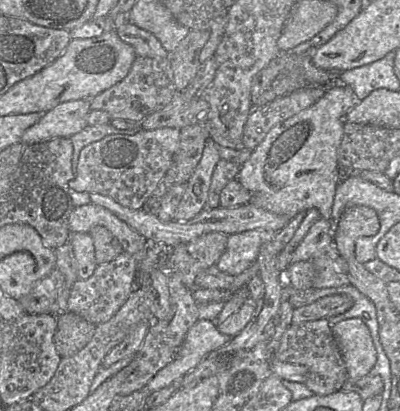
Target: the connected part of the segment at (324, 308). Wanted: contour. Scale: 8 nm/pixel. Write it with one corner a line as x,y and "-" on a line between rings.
348,295
326,296
309,305
295,308
292,315
292,324
337,316
345,313
353,304
353,299

